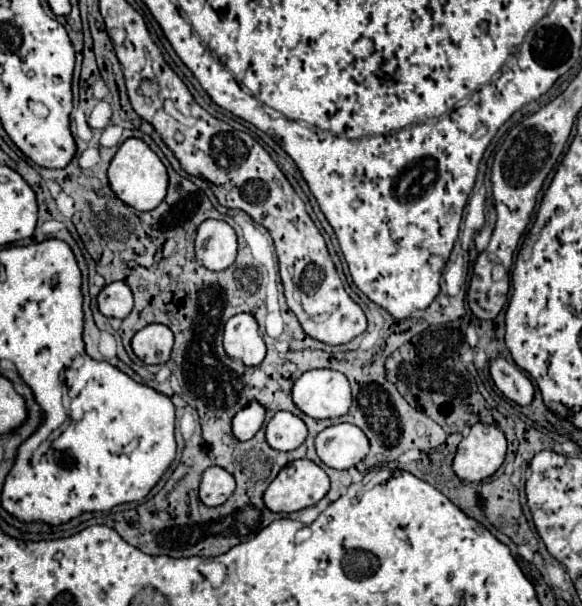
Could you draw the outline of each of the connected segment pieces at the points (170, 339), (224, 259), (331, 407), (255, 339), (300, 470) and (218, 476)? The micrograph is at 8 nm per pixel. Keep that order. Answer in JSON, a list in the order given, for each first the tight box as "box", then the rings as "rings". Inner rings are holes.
[{"box":[132,323,174,363],"rings":[[[154,323],[140,329],[132,339],[134,353],[144,363],[166,363],[170,359],[170,351],[174,345],[174,335],[170,327]]]},{"box":[196,219,238,271],"rings":[[[206,219],[198,227],[196,235],[196,257],[202,261],[202,265],[210,271],[222,271],[228,269],[238,251],[236,231],[226,223],[218,219]]]},{"box":[292,369,352,419],"rings":[[[334,369],[306,371],[294,383],[292,397],[296,407],[314,419],[342,417],[352,403],[346,375]]]},{"box":[224,313,266,365],"rings":[[[250,313],[234,315],[224,329],[224,349],[230,357],[244,361],[244,365],[260,365],[266,355],[264,339],[258,331],[258,321]]]},{"box":[264,459,330,513],"rings":[[[310,459],[290,461],[264,493],[264,503],[274,513],[294,513],[316,505],[330,489],[322,467]]]},{"box":[200,465,236,507],"rings":[[[212,465],[202,475],[200,499],[208,507],[222,505],[234,493],[234,487],[236,487],[234,477],[226,469],[222,469],[218,465]]]}]

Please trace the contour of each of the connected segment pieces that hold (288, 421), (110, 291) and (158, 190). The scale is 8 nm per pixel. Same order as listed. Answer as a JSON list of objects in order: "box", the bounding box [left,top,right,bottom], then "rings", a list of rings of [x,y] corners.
[{"box":[266,411,308,451],"rings":[[[278,411],[266,425],[268,445],[272,445],[278,451],[292,451],[300,447],[306,435],[308,435],[306,423],[290,411]]]},{"box":[98,283,132,319],"rings":[[[110,283],[98,295],[100,313],[106,317],[124,319],[132,311],[132,291],[126,283]]]},{"box":[108,137,168,211],"rings":[[[130,137],[120,145],[118,153],[114,155],[110,163],[108,179],[116,197],[138,211],[156,209],[166,197],[166,189],[168,189],[168,173],[166,173],[164,163],[142,139],[136,139],[136,137]]]}]

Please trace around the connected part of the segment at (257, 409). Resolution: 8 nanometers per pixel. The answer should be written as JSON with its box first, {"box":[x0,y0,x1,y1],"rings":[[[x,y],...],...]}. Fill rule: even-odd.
{"box":[232,401,266,441],"rings":[[[252,401],[244,409],[240,409],[232,419],[232,431],[234,431],[236,439],[238,441],[252,439],[258,433],[258,429],[262,427],[264,417],[266,417],[266,409],[258,401]]]}

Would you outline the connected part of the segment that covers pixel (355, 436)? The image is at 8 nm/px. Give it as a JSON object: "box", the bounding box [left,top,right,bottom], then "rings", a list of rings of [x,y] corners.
{"box":[316,423,370,469],"rings":[[[338,423],[322,429],[316,437],[318,457],[332,469],[350,469],[360,463],[370,449],[364,431],[352,423]]]}

